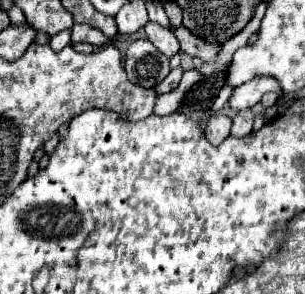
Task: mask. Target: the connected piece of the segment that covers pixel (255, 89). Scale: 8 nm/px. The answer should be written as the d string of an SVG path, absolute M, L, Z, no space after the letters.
M254 78L242 86L238 86L232 96L230 96L230 108L234 112L240 112L240 110L248 110L252 108L254 104L260 102L260 98L266 94L266 92L276 92L276 94L282 94L278 82L274 78Z

